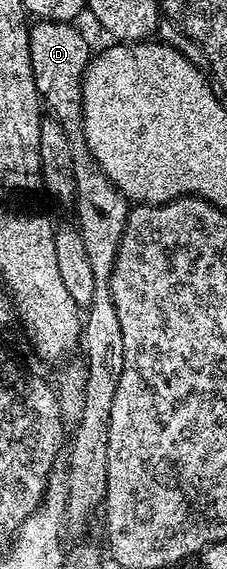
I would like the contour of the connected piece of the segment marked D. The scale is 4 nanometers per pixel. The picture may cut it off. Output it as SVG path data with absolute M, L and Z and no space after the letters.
M40 20L29 27L28 41L30 42L31 66L34 70L35 88L38 90L41 101L47 111L55 117L59 125L66 131L69 139L71 154L74 156L74 176L76 186L76 199L74 209L78 214L77 225L80 236L85 243L86 256L90 260L90 268L94 273L94 297L91 298L91 306L86 309L86 317L81 329L81 351L84 352L84 364L88 367L88 373L82 379L82 399L80 400L80 415L75 421L76 437L71 437L72 454L69 456L69 464L66 465L68 474L68 501L64 511L67 523L80 528L92 516L92 511L97 511L98 506L103 505L106 494L106 482L108 481L108 427L110 426L110 406L114 402L114 390L118 390L118 378L121 377L122 362L124 361L122 328L119 325L118 314L115 313L113 298L110 297L109 278L113 272L113 262L116 261L117 246L120 244L124 233L125 220L128 217L129 201L106 178L105 174L97 166L86 146L84 130L84 107L81 104L81 81L88 61L92 57L92 49L83 34L71 21L62 22L54 20Z

